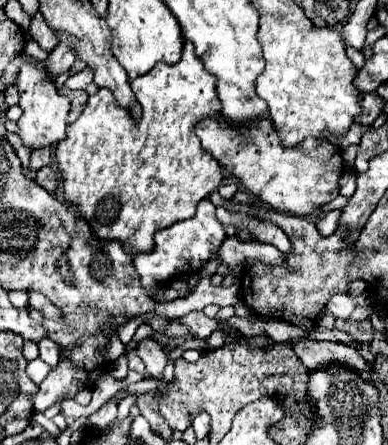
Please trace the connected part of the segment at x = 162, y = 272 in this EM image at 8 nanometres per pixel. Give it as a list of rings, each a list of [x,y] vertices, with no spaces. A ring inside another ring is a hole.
[[[209,198],[201,200],[197,206],[197,214],[189,220],[181,220],[167,230],[161,230],[155,234],[155,250],[149,254],[137,254],[133,258],[133,266],[139,274],[141,286],[145,286],[149,296],[155,296],[159,290],[167,288],[177,274],[197,274],[211,258],[215,250],[219,250],[221,242],[227,238],[223,230],[223,224],[217,222],[215,216],[215,206],[211,204]],[[219,230],[219,234],[217,234]]]

